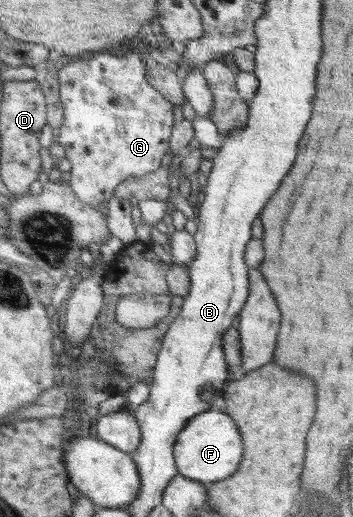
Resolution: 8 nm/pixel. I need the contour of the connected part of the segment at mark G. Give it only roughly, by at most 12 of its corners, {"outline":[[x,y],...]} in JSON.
{"outline":[[138,52],[60,62],[82,204],[161,167],[173,104]]}

